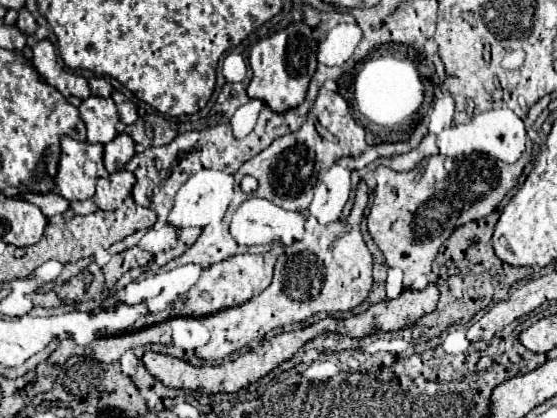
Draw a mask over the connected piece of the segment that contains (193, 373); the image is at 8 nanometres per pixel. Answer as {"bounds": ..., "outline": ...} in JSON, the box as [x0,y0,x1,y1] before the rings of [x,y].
{"bounds":[143,327,311,395],"outline":[[[311,327],[299,329],[299,331],[283,331],[277,333],[275,337],[271,337],[269,341],[261,343],[259,347],[247,351],[245,355],[233,359],[233,361],[225,361],[221,365],[203,365],[203,367],[193,367],[191,363],[171,357],[171,355],[163,355],[163,353],[145,353],[143,355],[143,363],[149,369],[149,373],[163,381],[167,387],[177,387],[177,389],[191,389],[191,391],[203,391],[207,395],[211,393],[235,393],[241,387],[249,385],[251,381],[257,381],[259,377],[267,375],[271,369],[275,369],[279,363],[291,359],[307,341],[311,341]]]}

